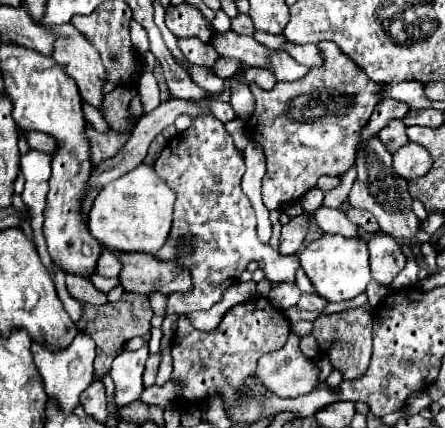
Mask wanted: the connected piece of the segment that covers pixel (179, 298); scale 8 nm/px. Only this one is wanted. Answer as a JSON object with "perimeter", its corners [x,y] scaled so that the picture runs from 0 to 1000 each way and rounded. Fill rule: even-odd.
{"perimeter":[[[479,269],[438,273],[420,306],[398,311],[371,339],[344,395],[398,456],[380,554],[348,600],[425,629],[434,652],[425,680],[375,689],[371,736],[474,722],[519,666],[537,661],[537,643],[555,629],[560,610],[578,610],[596,633],[596,652],[613,657],[613,666],[663,657],[667,600],[631,596],[578,554],[573,493],[542,446],[551,371],[492,278]]]}

